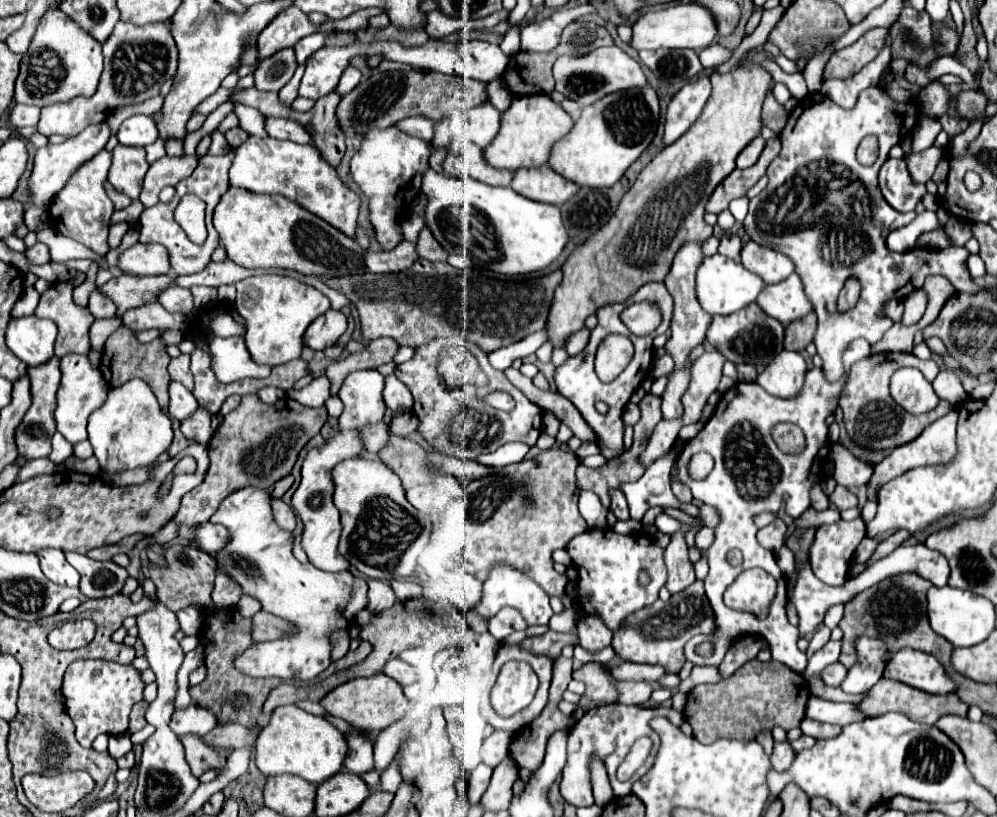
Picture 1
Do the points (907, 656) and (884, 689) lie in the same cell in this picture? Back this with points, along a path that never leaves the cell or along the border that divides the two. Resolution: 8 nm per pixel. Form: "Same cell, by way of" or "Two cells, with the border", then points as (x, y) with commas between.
Two cells, with the border (883, 677), (903, 682), (903, 684), (908, 684), (913, 686), (913, 688), (919, 688), (919, 690), (924, 690), (931, 694), (947, 695), (957, 693)

